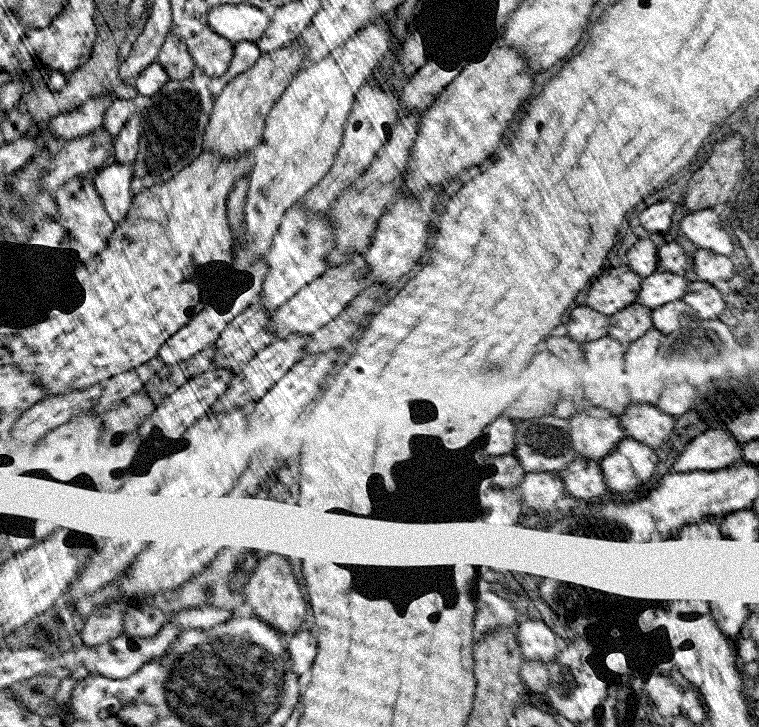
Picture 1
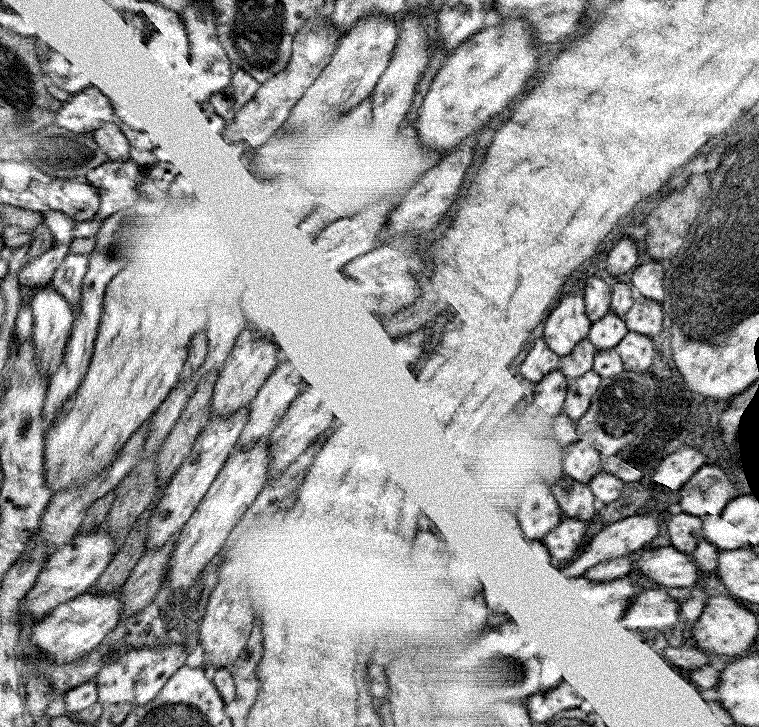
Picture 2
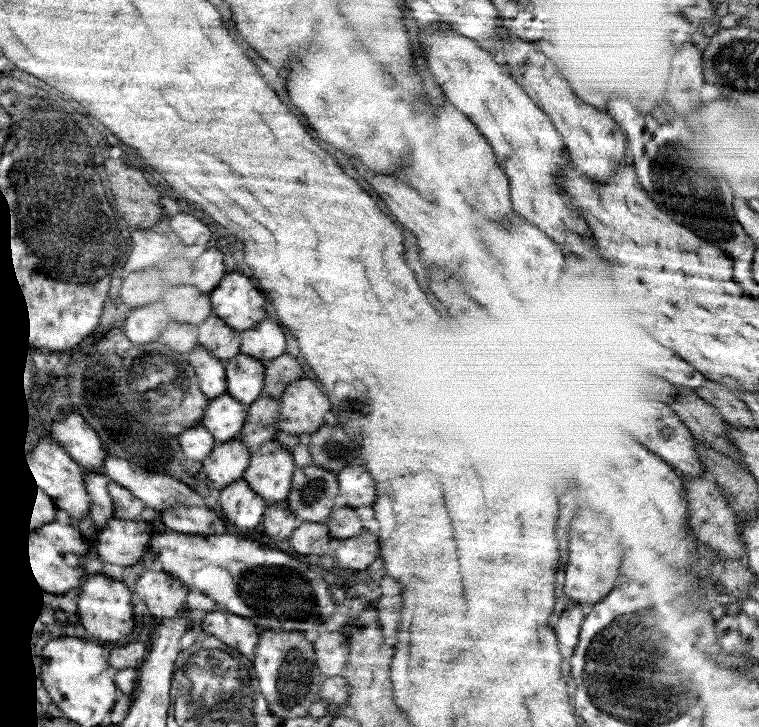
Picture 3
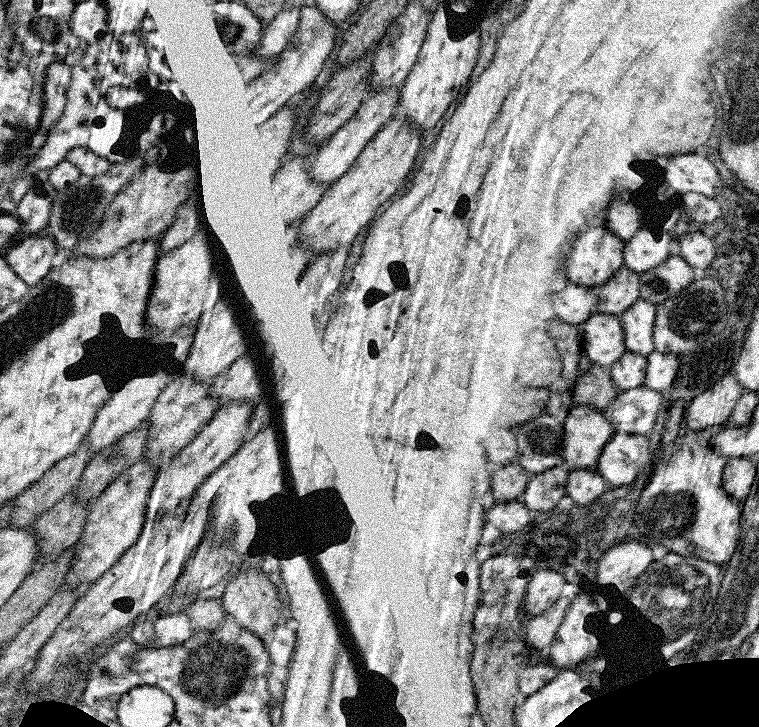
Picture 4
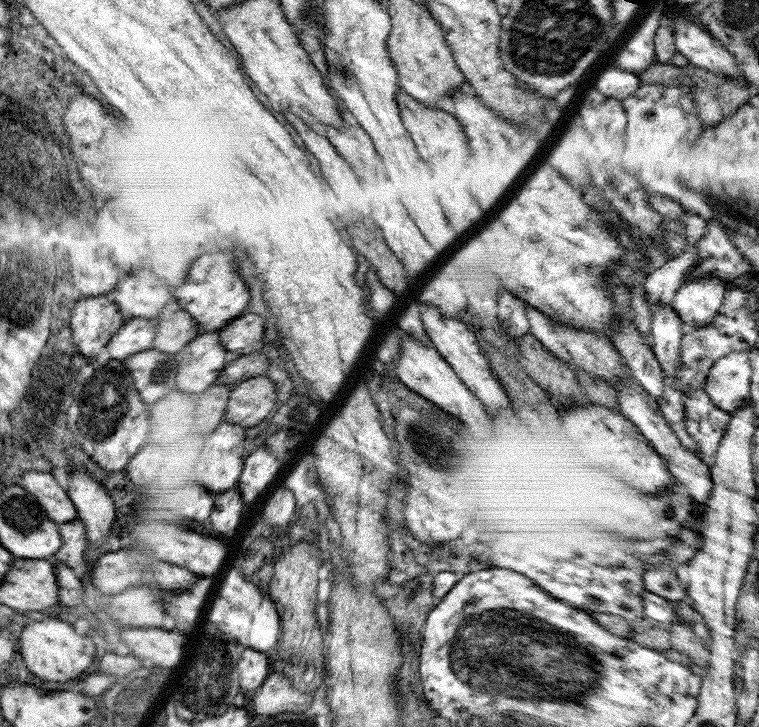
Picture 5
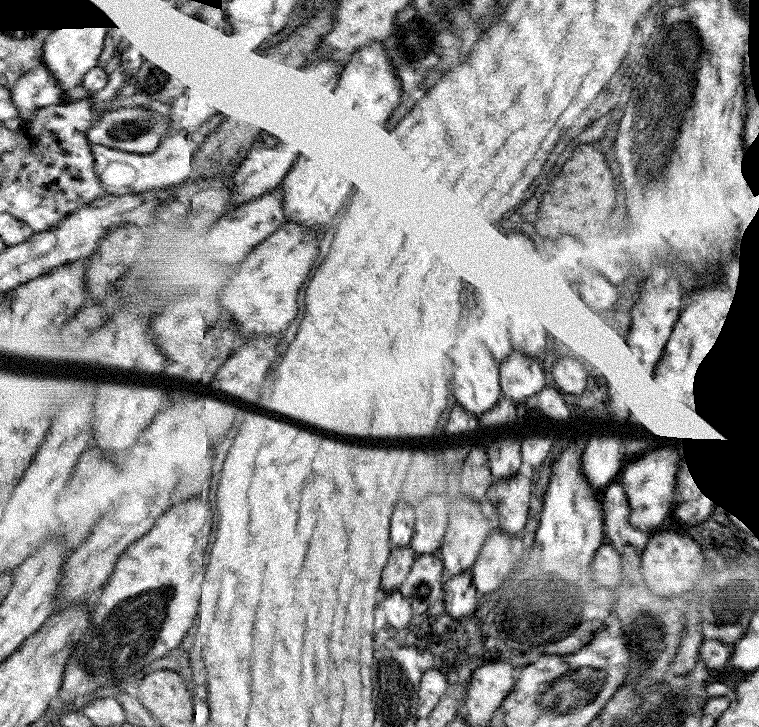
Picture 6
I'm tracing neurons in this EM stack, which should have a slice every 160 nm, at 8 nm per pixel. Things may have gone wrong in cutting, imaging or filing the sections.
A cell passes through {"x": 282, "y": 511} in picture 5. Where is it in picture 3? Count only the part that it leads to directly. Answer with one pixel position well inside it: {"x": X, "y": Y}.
{"x": 357, "y": 553}

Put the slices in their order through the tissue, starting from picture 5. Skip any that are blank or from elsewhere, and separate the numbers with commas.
5, 2, 3, 1, 4, 6

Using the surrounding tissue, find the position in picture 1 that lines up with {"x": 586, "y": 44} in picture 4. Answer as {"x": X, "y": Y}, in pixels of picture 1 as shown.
{"x": 684, "y": 48}

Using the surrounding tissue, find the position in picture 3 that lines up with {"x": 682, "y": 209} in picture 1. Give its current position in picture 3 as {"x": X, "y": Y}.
{"x": 168, "y": 231}

